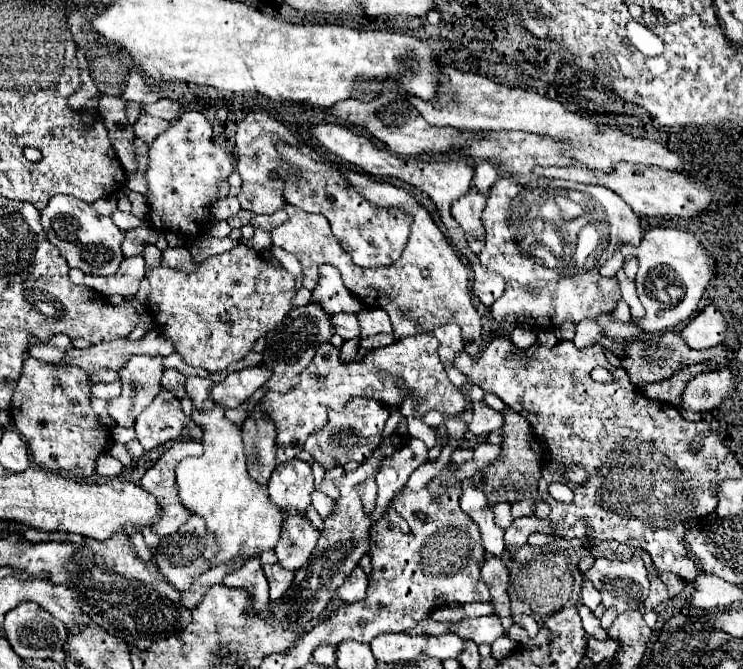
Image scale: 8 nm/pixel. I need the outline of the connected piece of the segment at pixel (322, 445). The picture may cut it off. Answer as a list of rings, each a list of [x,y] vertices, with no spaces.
[[[354,397],[344,405],[340,413],[334,411],[328,413],[328,423],[320,431],[308,437],[304,449],[310,451],[314,461],[318,461],[324,469],[346,465],[350,461],[364,463],[380,447],[386,419],[388,419],[388,407],[384,407],[380,401],[368,397]]]

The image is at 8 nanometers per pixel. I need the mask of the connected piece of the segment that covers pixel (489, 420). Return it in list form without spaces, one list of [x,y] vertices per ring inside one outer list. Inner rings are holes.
[[[484,401],[474,403],[474,419],[470,423],[470,431],[474,435],[488,435],[494,429],[502,427],[502,413],[490,409]]]

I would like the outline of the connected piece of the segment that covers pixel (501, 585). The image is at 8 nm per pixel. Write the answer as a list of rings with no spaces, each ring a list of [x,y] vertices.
[[[486,555],[486,561],[482,565],[482,581],[490,587],[492,605],[496,609],[496,615],[508,617],[510,615],[510,597],[508,597],[510,577],[508,577],[506,563],[500,557]]]

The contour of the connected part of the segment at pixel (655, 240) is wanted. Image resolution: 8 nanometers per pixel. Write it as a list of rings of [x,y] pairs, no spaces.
[[[654,227],[644,233],[642,243],[638,247],[620,247],[600,267],[600,273],[606,277],[614,277],[616,271],[622,269],[622,263],[628,255],[634,255],[640,263],[636,283],[640,301],[646,309],[646,317],[642,319],[642,323],[638,323],[638,327],[642,327],[646,333],[660,333],[684,323],[696,311],[698,301],[702,299],[702,293],[706,291],[712,279],[712,261],[706,247],[686,231]]]

